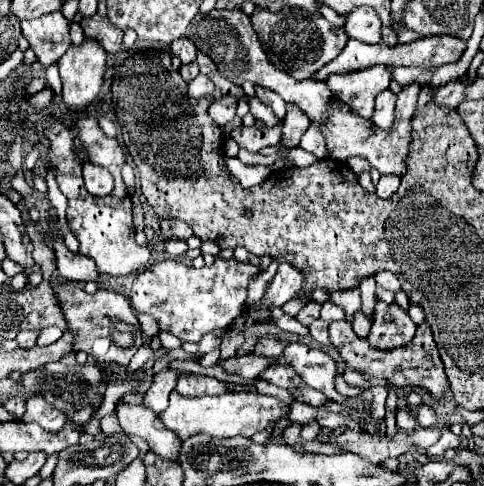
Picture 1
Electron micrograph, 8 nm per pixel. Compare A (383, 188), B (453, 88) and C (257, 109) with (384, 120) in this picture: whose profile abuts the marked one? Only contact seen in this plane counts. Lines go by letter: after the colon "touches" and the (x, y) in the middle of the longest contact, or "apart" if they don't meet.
A: apart
B: apart
C: apart

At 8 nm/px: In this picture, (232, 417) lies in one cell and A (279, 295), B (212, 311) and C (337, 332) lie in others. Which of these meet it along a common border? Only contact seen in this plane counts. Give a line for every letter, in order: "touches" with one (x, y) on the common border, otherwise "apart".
A: apart
B: apart
C: apart

